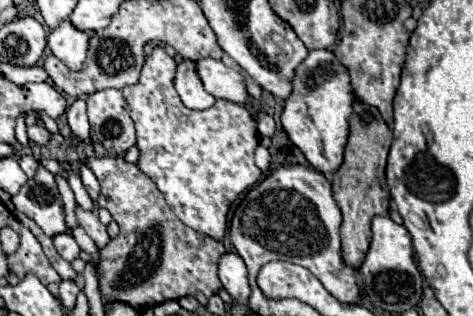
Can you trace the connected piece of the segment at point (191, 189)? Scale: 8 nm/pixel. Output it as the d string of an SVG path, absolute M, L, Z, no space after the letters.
M156 46L152 54L146 56L140 80L134 86L122 88L124 100L130 108L130 116L134 120L138 134L138 148L140 148L138 166L144 174L148 174L154 180L166 204L186 226L216 240L222 240L226 234L226 214L230 202L236 200L242 190L256 184L258 178L262 176L262 172L254 164L254 150L258 146L256 120L246 106L228 100L216 100L212 108L202 112L184 108L180 96L176 96L174 90L174 70L176 70L174 58L170 58L162 46Z

